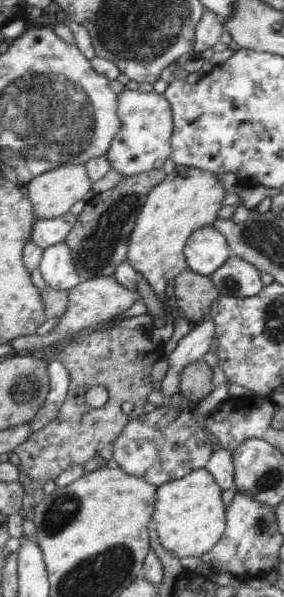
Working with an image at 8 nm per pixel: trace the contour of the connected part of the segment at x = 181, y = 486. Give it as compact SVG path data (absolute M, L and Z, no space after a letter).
M205 467L157 486L152 525L164 549L178 558L189 555L200 558L209 552L226 529L226 509L222 504L221 493L221 487Z

